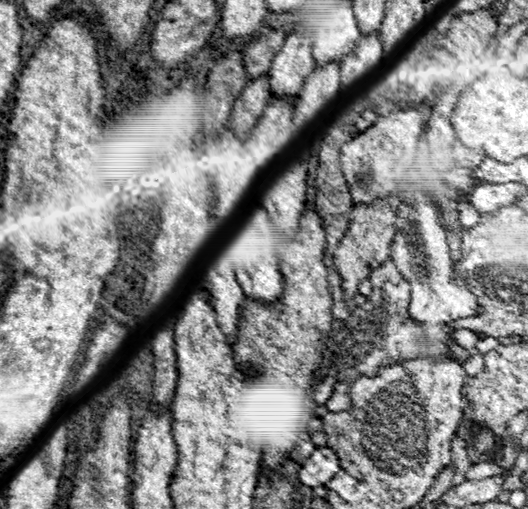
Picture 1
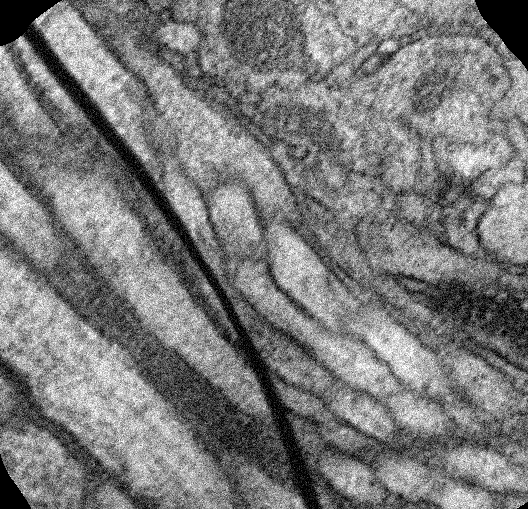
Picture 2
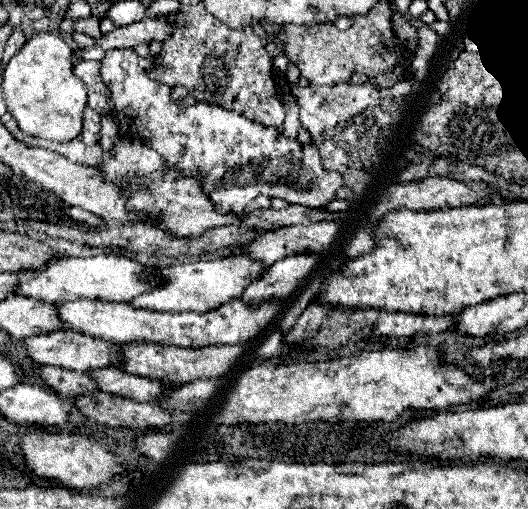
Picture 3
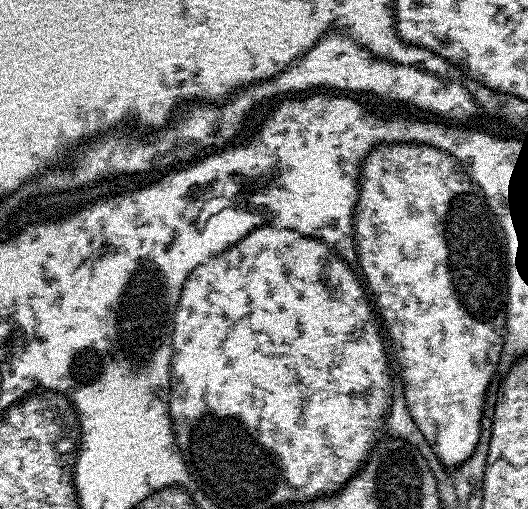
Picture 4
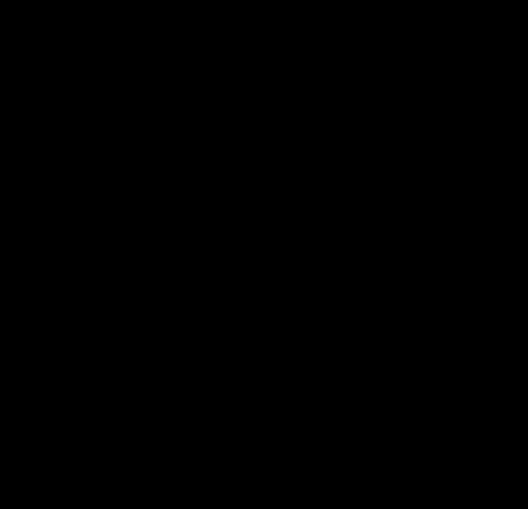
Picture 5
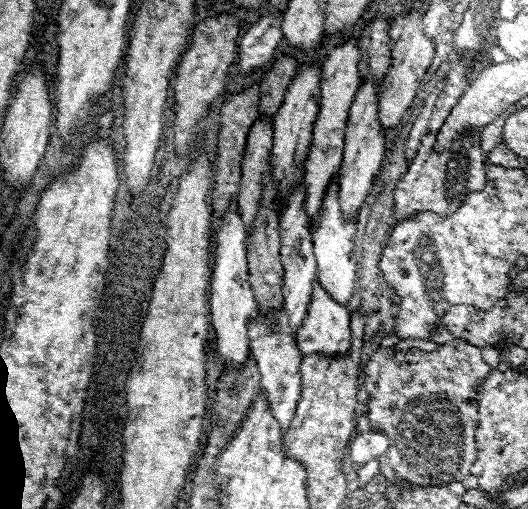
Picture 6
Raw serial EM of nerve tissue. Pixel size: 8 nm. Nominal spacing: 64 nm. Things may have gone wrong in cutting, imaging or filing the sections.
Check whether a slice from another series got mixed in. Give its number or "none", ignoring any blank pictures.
4

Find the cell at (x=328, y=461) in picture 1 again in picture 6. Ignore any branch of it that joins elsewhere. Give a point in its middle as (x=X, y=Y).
(x=371, y=444)

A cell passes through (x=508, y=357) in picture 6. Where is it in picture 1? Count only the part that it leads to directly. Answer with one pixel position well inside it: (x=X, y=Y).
(x=396, y=437)

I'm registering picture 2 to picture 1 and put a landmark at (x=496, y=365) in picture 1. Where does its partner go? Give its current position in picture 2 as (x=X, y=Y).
(x=384, y=25)

